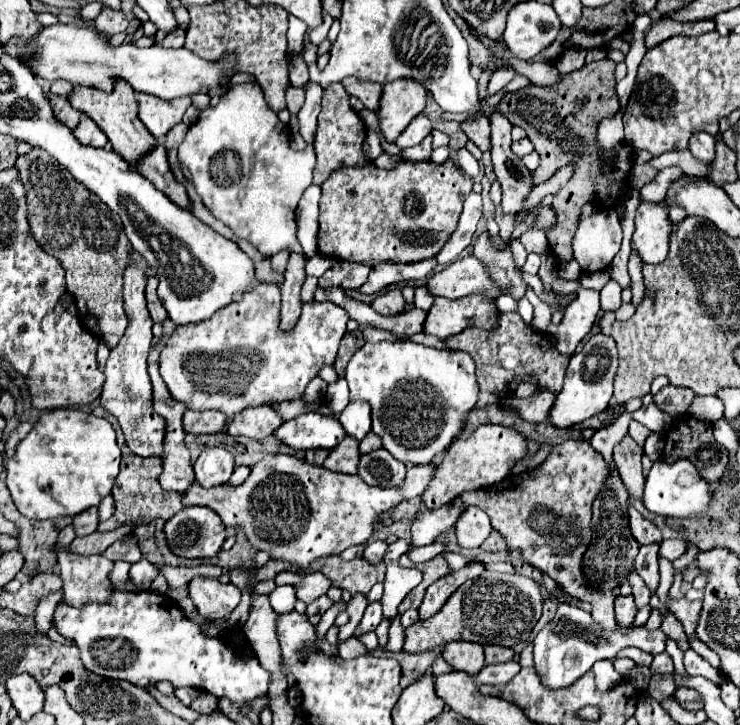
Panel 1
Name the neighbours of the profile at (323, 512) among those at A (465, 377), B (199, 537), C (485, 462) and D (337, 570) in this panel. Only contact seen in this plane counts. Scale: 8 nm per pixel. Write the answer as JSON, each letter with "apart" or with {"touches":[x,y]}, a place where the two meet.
{"A":{"touches":[421,465]},"B":{"touches":[210,510]},"C":{"touches":[429,480]},"D":{"touches":[320,557]}}

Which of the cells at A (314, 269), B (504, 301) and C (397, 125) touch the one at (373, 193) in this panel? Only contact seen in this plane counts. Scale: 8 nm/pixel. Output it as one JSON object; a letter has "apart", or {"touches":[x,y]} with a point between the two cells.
{"A":{"touches":[327,257]},"B":"apart","C":"apart"}

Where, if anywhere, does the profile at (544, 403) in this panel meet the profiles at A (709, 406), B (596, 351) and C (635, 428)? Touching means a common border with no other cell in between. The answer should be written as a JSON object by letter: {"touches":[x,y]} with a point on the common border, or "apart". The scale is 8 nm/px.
{"A":"apart","B":{"touches":[550,407]},"C":"apart"}

